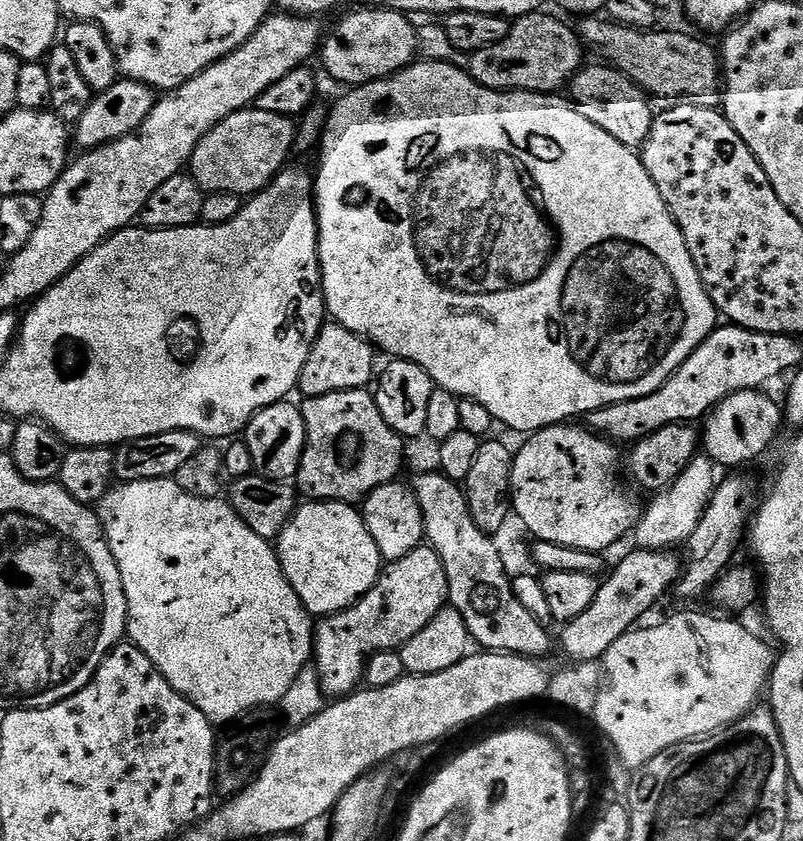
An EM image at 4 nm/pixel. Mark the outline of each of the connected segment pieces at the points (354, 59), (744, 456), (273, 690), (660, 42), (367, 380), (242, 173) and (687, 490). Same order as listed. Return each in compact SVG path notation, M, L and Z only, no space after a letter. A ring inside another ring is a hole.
M365 6L349 16L344 16L332 28L332 33L322 40L324 68L340 84L359 86L372 80L385 80L387 76L401 72L417 59L417 25L411 24L409 17L392 8Z
M751 388L730 394L707 417L702 428L702 448L721 469L740 470L743 464L756 460L772 444L780 432L782 408L767 396L767 391ZM705 448L705 449L704 449ZM724 467L724 468L723 468Z
M172 478L143 480L129 484L117 483L101 498L98 515L100 524L104 528L104 537L110 546L110 554L114 554L114 562L118 566L118 574L122 578L122 586L126 594L127 639L135 644L142 654L146 654L146 658L150 658L150 662L162 674L162 678L170 682L172 689L185 696L198 710L202 710L202 714L206 714L206 718L216 726L228 724L231 720L254 711L255 708L264 708L267 704L279 705L286 690L290 690L290 682L294 682L294 678L298 678L300 671L309 667L312 660L314 620L302 606L298 594L294 594L294 586L290 586L282 570L280 560L276 557L275 547L269 541L258 538L258 534L254 534L254 530L250 530L250 526L242 522L242 518L233 510L227 499L211 500L191 496L186 494L186 490L182 490L182 486L178 486Z
M584 18L581 24L578 24L578 35L583 41L585 45L591 46L593 44L594 47L597 48L598 51L601 52L602 55L605 56L607 63L611 65L611 67L618 69L623 76L629 76L630 79L638 85L638 87L644 89L645 93L649 97L655 98L655 96L672 96L668 98L704 98L704 95L707 92L717 91L718 85L722 80L722 60L718 55L717 49L716 52L711 48L710 45L707 44L704 40L695 40L692 36L687 36L684 32L656 32L657 30L645 30L643 28L629 28L626 24L618 24L615 22L607 22L608 24L603 24L602 21L596 20L600 18Z
M325 323L312 343L310 354L306 358L306 366L302 366L298 385L301 397L307 398L331 392L345 392L355 388L368 388L373 383L372 367L376 364L371 351L373 352L373 349L361 337L355 336L341 324Z
M249 106L243 112L230 114L230 118L203 136L192 152L190 174L205 193L229 192L241 198L251 198L289 163L293 135L294 124L289 117Z
M697 455L678 474L678 478L670 487L663 492L657 492L651 497L652 500L640 513L639 520L636 521L634 537L636 536L635 547L642 552L661 553L679 546L687 545L690 534L698 530L698 522L702 522L702 514L708 508L708 503L712 501L712 496L716 493L718 483L718 468L711 459L705 455Z

